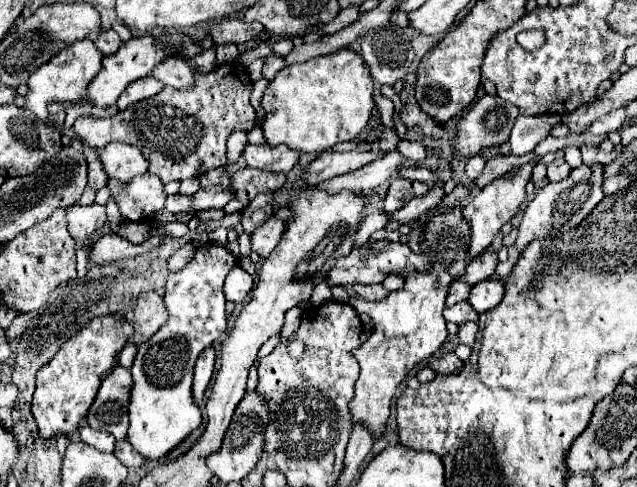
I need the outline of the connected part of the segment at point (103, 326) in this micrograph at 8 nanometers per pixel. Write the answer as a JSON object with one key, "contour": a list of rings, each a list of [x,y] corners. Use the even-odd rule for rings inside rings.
{"contour":[[[113,314],[99,316],[85,324],[77,336],[69,338],[59,352],[37,372],[37,390],[33,396],[33,416],[39,426],[41,438],[51,438],[57,434],[73,434],[79,428],[79,422],[85,418],[89,406],[95,400],[101,378],[109,372],[127,338],[133,334],[133,324],[125,318]]]}

